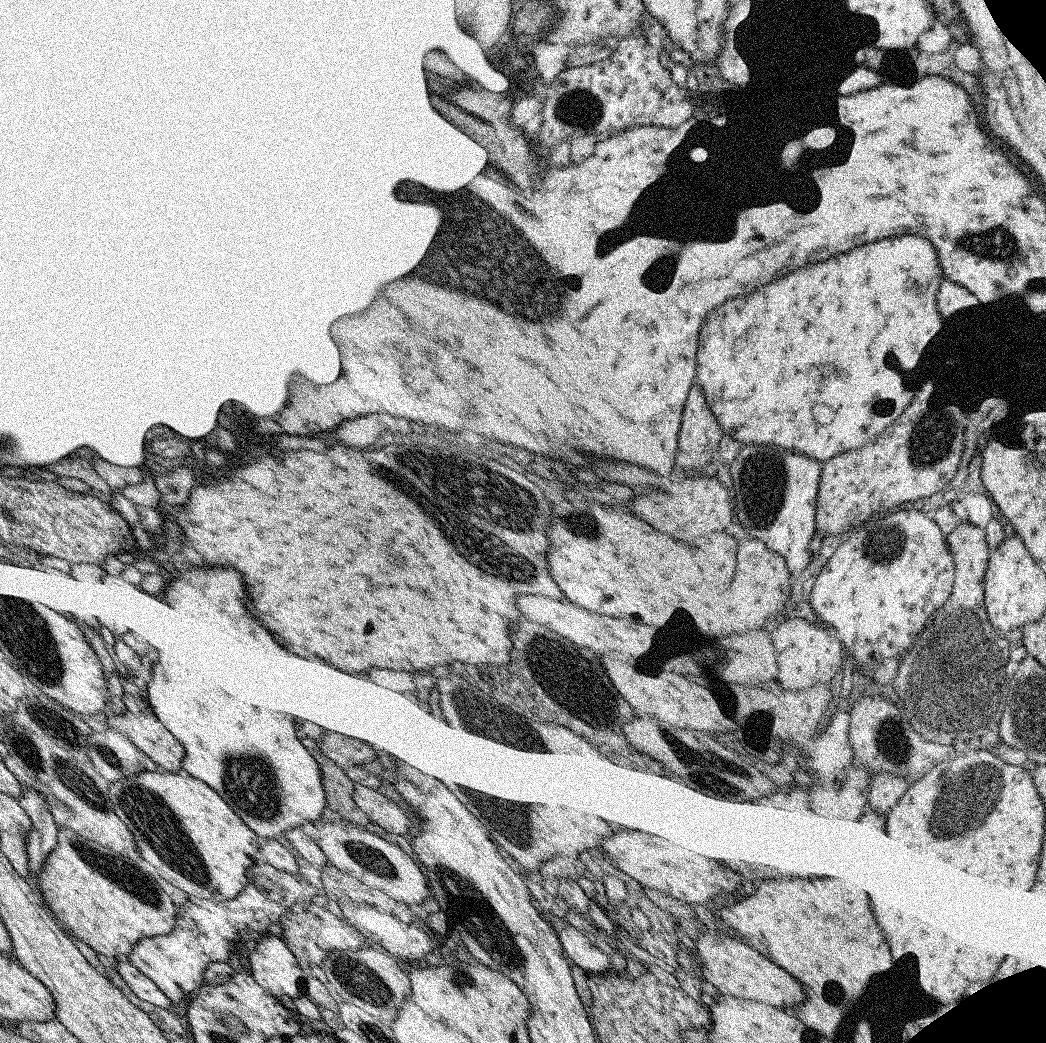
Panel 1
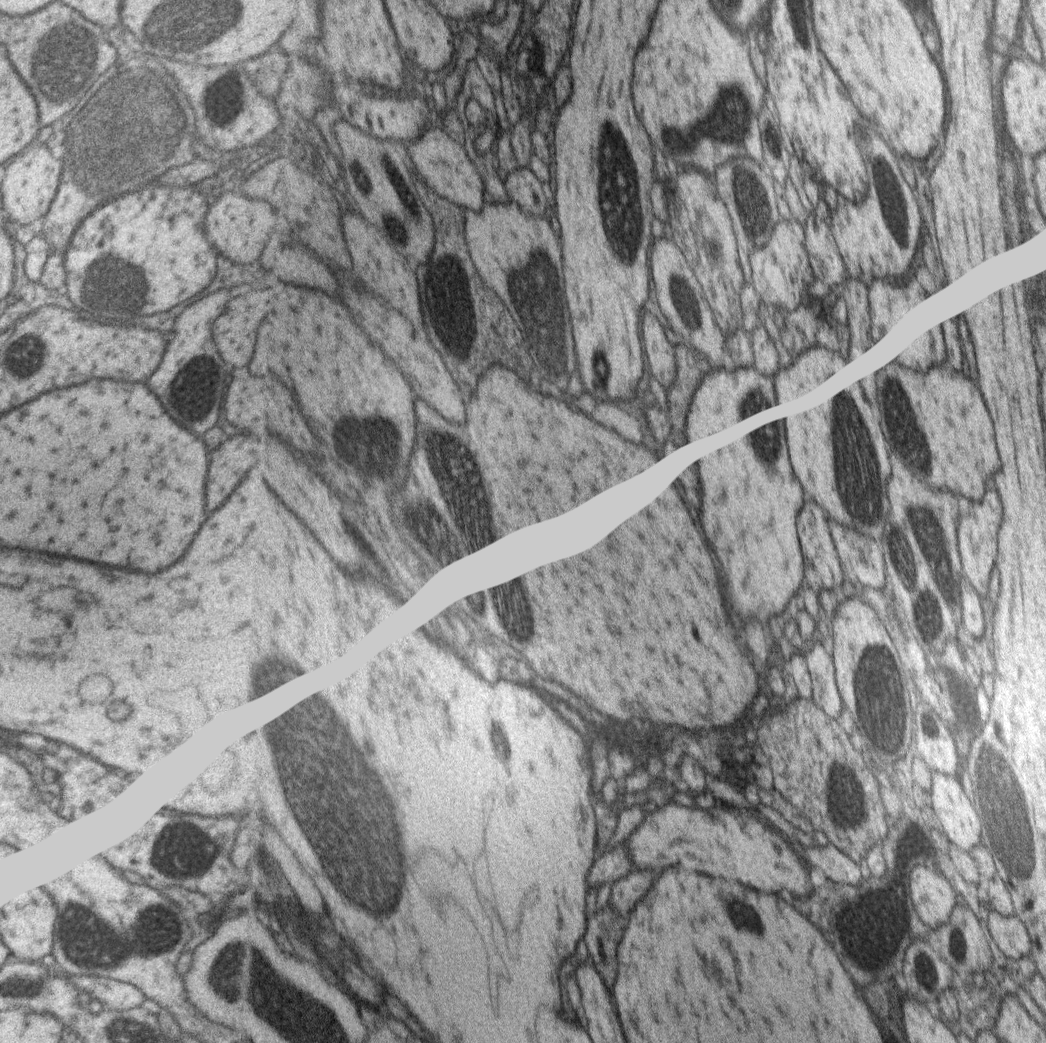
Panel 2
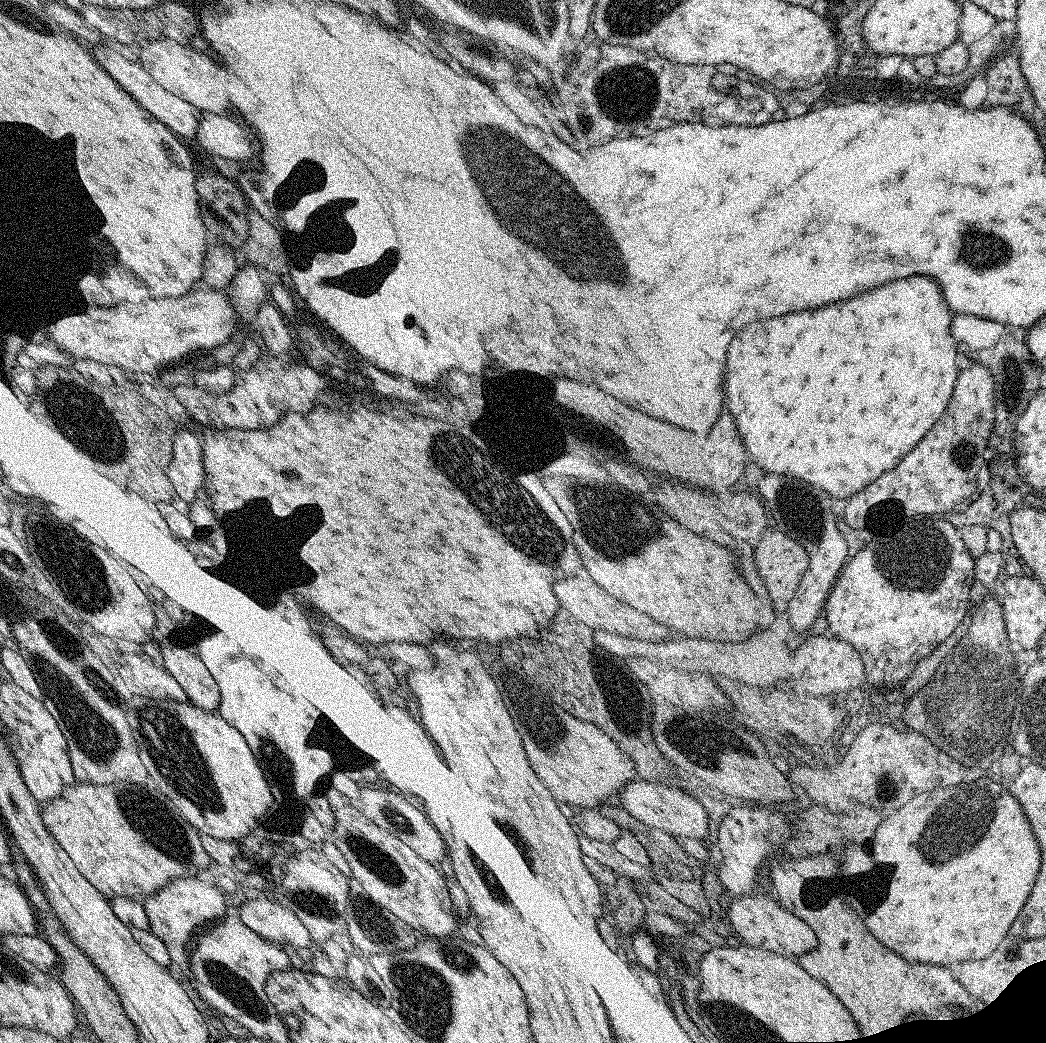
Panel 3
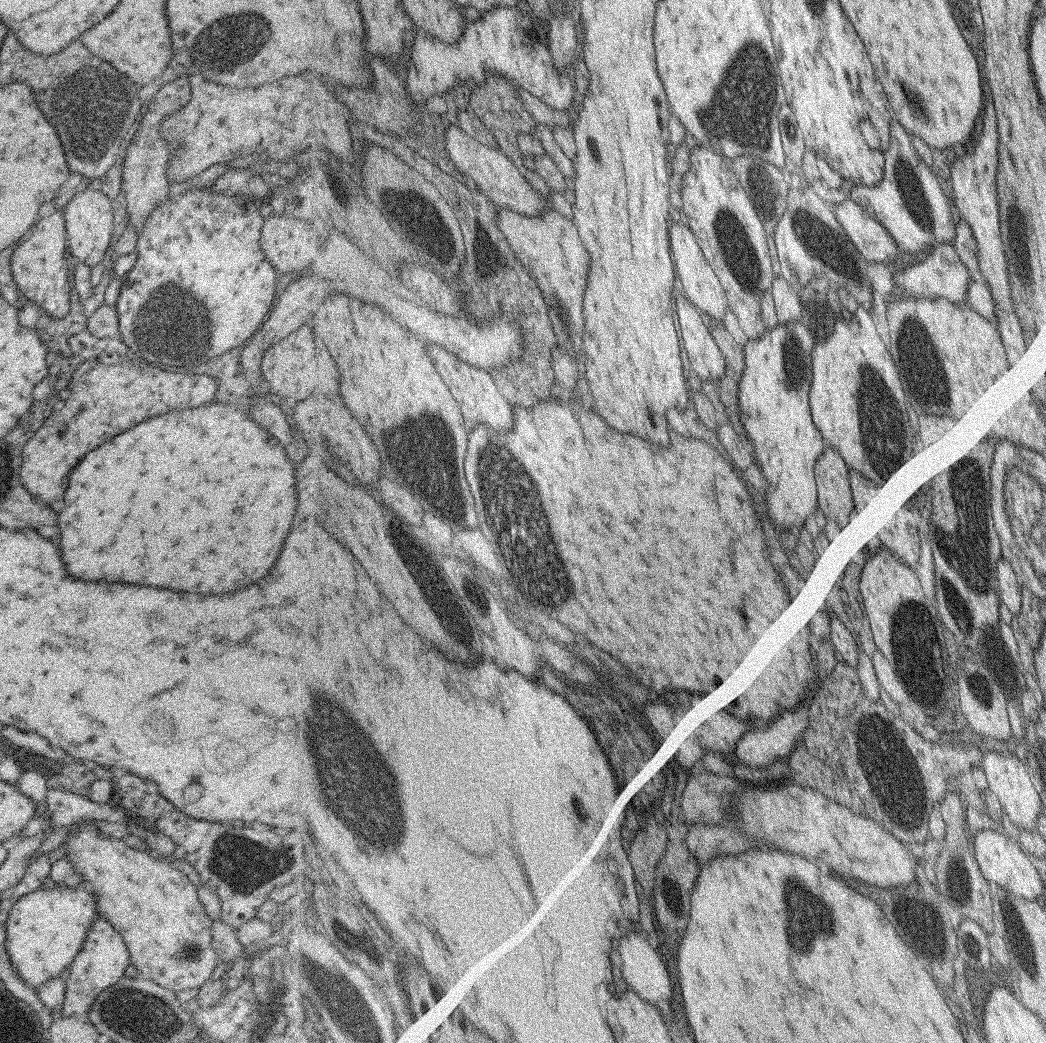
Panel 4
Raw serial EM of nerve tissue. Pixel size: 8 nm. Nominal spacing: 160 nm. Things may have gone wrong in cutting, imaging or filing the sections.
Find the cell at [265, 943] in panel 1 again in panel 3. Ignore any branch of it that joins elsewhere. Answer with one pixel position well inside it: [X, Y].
[268, 920]

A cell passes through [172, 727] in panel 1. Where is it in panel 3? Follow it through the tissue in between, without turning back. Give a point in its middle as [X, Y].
[288, 739]

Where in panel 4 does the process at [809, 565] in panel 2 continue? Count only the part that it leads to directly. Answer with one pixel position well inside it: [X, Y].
[834, 475]

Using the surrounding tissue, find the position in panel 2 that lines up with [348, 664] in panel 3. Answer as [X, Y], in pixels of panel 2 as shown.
[687, 434]

